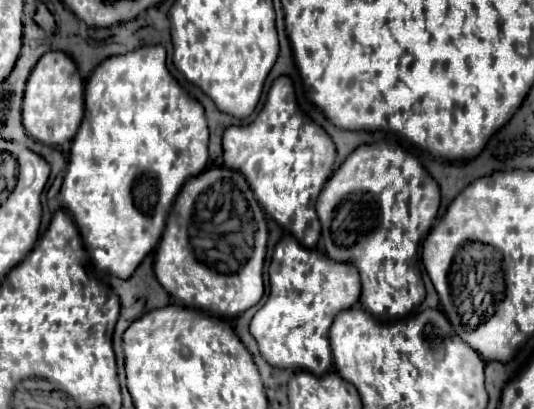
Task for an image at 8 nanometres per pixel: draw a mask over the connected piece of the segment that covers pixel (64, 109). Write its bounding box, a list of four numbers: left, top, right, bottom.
[22,51,84,147]

